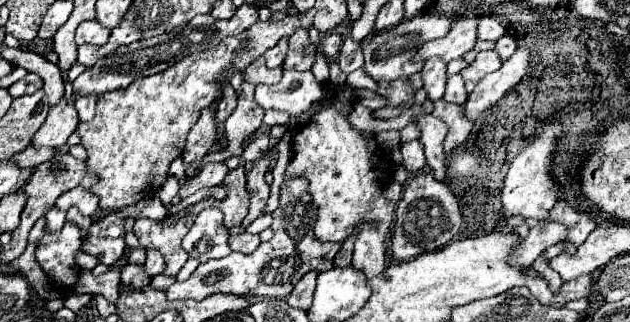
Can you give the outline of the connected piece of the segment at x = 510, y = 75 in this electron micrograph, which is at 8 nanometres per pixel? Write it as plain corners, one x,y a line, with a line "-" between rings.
518,49
510,59
502,63
502,67
494,73
488,73
476,89
468,95
466,103
462,105
466,119
476,121
482,111
494,105
510,87
514,87
528,71
528,51

